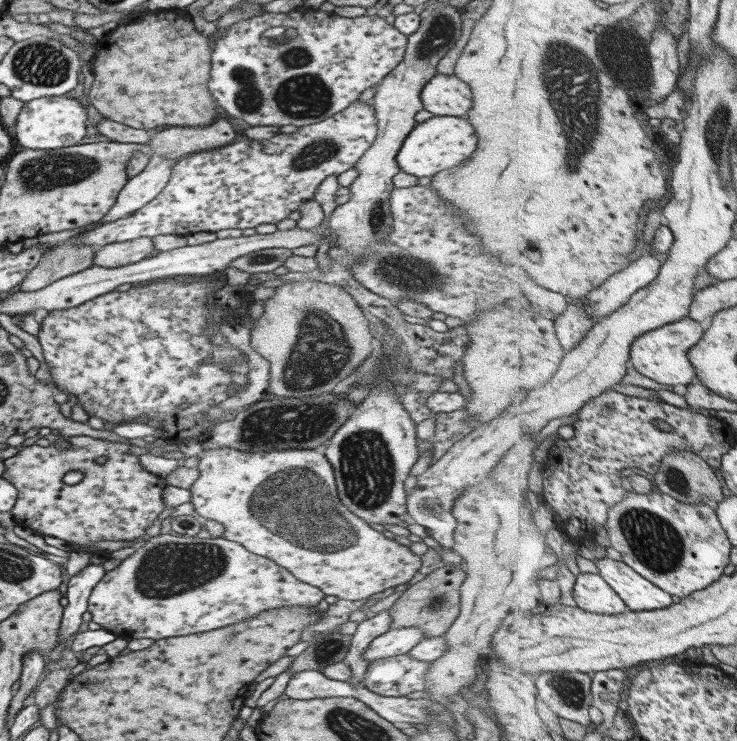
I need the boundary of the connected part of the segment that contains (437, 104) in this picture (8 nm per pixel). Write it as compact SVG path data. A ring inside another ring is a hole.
M435 73L421 89L422 107L435 116L463 116L471 108L471 91L454 74Z

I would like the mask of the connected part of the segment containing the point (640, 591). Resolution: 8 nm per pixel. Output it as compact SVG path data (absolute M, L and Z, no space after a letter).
M604 557L596 563L599 574L621 595L631 611L664 609L673 604L669 592L626 562Z

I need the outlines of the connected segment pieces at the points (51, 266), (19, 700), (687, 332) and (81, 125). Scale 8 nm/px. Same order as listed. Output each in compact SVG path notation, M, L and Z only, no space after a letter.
M97 221L87 225L85 230L79 230L78 233L63 241L59 245L47 249L41 254L37 264L23 277L19 290L34 291L55 282L55 280L69 276L93 265L93 254L95 249L85 243L75 243L75 236L93 230L101 226L103 222Z
M27 651L23 655L21 674L19 675L19 687L13 692L13 698L9 702L7 708L7 722L23 708L24 704L28 703L38 684L38 681L43 676L43 666L45 662L39 651Z
M687 316L677 322L661 326L660 329L643 333L633 342L632 358L635 369L644 376L666 386L685 385L688 387L697 381L696 367L690 360L689 350L704 337L703 328L697 319Z
M64 95L56 97L41 97L23 103L19 114L15 116L14 138L21 148L29 150L51 150L79 144L85 136L87 112L85 101Z

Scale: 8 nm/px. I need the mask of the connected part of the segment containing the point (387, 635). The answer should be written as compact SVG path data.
M419 627L396 628L377 636L363 650L363 659L367 662L409 652L415 644L424 639Z

